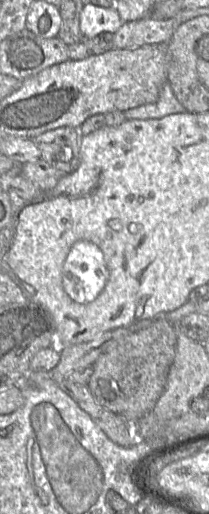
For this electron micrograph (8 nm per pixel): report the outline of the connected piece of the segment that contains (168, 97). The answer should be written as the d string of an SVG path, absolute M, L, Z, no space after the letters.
M167 81L161 88L156 102L144 104L124 111L127 120L158 119L170 114L186 112L185 107L176 98L171 85Z

